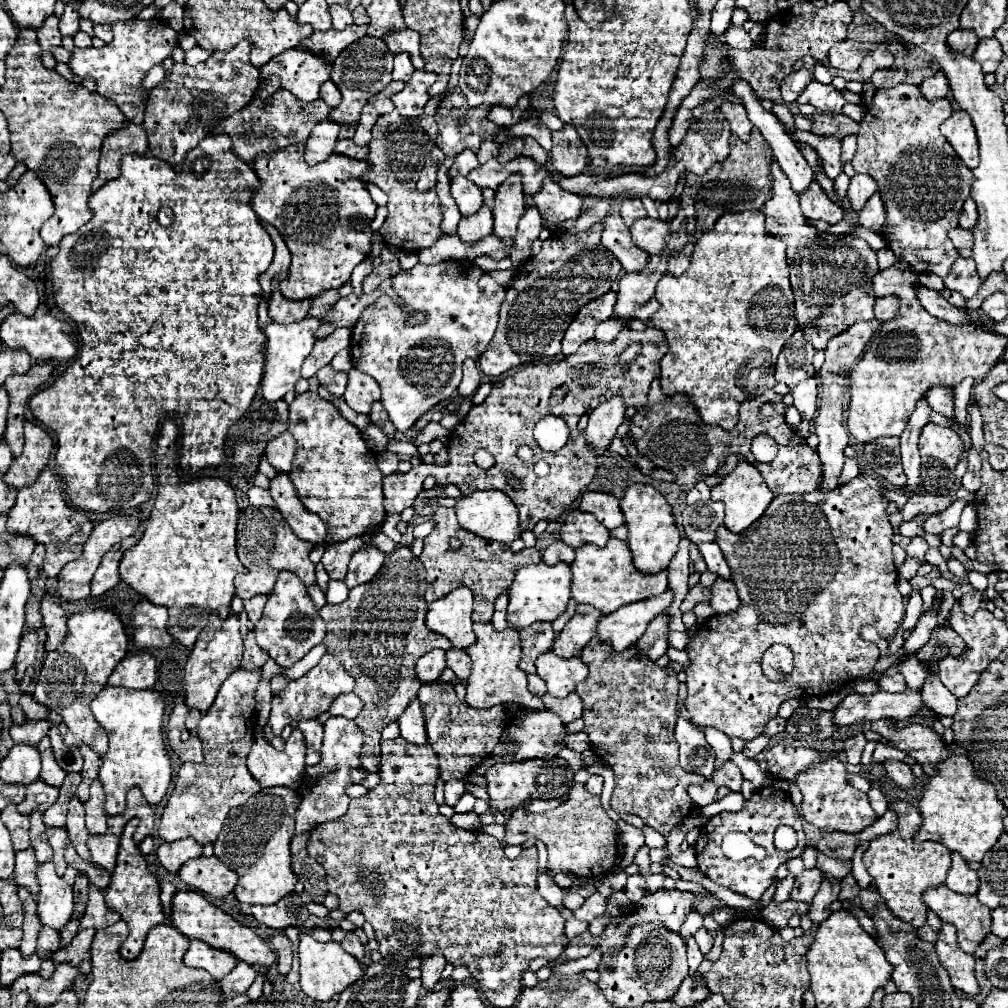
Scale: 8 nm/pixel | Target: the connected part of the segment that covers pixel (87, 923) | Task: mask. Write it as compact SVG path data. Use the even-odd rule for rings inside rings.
M90 884L88 906L86 906L86 912L80 920L80 928L106 928L106 926L114 924L116 920L120 920L120 914L106 906L104 890Z

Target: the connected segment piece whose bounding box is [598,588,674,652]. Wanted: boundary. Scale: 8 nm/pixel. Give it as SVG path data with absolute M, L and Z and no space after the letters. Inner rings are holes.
M668 588L662 594L650 596L648 600L640 600L634 604L626 604L612 614L600 618L598 638L602 642L610 642L616 652L628 648L628 644L636 644L636 640L644 634L648 624L664 612L674 600L674 592Z

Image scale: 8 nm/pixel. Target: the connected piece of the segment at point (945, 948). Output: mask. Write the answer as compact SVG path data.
M944 924L940 928L936 952L938 952L940 964L948 970L950 982L956 986L956 990L962 990L968 996L976 996L980 992L978 980L974 976L976 958L972 954L966 954L960 950L960 946L956 942L954 924Z

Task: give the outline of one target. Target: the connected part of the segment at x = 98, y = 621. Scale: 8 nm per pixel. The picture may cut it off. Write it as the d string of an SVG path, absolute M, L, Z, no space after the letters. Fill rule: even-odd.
M94 608L88 612L76 612L68 618L68 634L58 650L48 652L42 672L38 676L34 698L44 704L48 710L58 712L68 726L68 734L64 742L70 744L88 744L98 754L104 756L108 750L108 736L100 724L96 724L90 702L96 692L100 692L118 660L122 660L128 652L128 634L120 616L114 608Z

